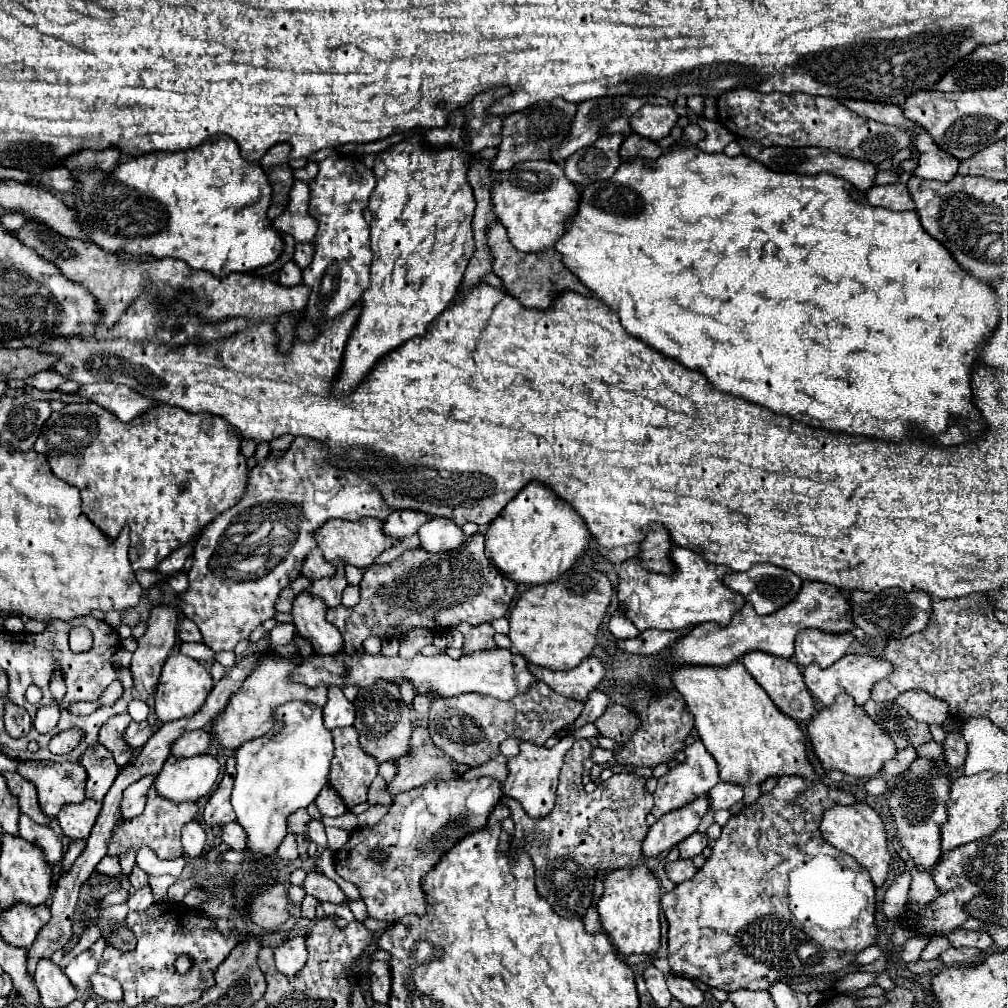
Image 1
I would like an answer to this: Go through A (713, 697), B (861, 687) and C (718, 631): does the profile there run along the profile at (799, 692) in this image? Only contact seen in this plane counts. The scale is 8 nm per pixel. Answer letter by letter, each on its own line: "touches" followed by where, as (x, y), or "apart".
A: touches (767, 692)
B: touches (805, 685)
C: touches (767, 653)

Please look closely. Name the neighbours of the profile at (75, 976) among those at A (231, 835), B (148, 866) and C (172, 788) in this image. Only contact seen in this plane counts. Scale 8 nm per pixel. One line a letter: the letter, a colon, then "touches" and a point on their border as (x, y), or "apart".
A: apart
B: apart
C: apart

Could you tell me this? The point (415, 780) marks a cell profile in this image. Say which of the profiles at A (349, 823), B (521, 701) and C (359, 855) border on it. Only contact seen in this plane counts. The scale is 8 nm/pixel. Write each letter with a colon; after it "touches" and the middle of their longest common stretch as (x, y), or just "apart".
A: apart
B: touches (441, 749)
C: touches (425, 783)

